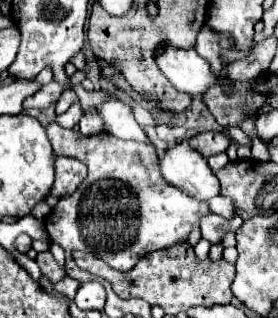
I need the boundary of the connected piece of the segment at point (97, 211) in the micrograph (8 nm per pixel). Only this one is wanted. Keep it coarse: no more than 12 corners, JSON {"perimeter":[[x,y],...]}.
{"perimeter":[[47,125],[89,167],[43,221],[65,251],[127,271],[209,213],[153,145]]}

